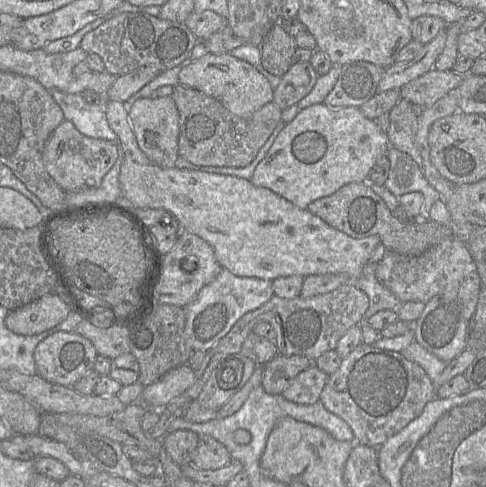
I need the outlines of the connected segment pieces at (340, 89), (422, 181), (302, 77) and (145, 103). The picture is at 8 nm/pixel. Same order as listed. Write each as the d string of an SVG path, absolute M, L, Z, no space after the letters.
M364 61L342 65L338 80L323 103L332 108L360 107L377 94L384 70Z
M391 146L387 156L390 161L389 177L384 185L370 184L371 189L385 201L392 212L400 205L400 196L410 192L421 192L425 200L415 220L430 221L430 209L436 201L442 200L441 194L430 185L421 168L408 154Z
M310 62L293 64L274 90L273 103L281 110L297 105L311 92L317 78L318 75Z
M171 96L140 98L128 106L128 117L139 149L162 168L174 168L178 154L179 113Z

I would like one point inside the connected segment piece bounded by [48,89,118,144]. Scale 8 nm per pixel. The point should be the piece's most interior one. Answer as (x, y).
(91, 121)

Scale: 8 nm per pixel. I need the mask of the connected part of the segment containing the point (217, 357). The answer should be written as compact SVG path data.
M353 282L314 297L298 296L294 299L284 299L273 296L258 309L241 317L231 330L207 351L200 368L195 371L193 385L160 410L166 410L172 417L182 417L188 406L197 400L214 368L227 356L240 352L243 342L259 322L267 322L273 327L276 333L275 344L278 355L300 355L314 362L323 353L336 349L340 338L351 327L361 323L368 307L368 296Z

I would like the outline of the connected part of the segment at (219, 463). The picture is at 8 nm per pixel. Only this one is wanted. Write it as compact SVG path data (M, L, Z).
M198 435L198 446L191 465L200 470L217 470L225 467L231 461L231 455L226 447L209 435Z

